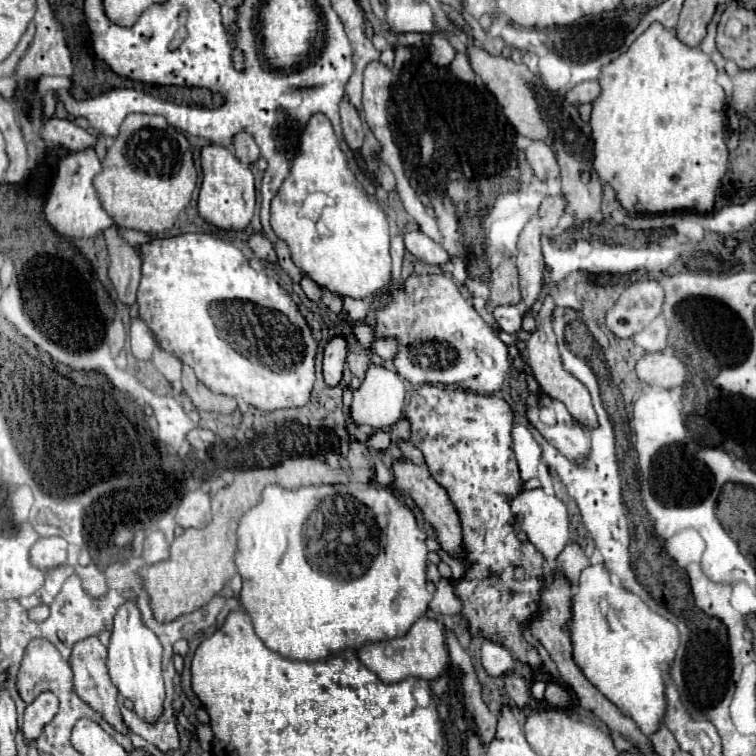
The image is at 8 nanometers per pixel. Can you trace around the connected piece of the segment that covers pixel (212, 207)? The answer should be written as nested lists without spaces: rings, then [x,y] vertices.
[[[206,145],[200,151],[202,187],[198,195],[198,213],[208,223],[222,229],[244,229],[256,209],[256,187],[250,167],[242,165],[236,155],[222,145]]]

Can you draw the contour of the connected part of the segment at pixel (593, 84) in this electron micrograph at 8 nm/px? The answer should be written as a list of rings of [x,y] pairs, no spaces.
[[[584,81],[580,85],[576,85],[568,95],[566,101],[572,105],[580,105],[580,103],[592,103],[596,99],[596,95],[600,95],[600,83],[598,81]]]

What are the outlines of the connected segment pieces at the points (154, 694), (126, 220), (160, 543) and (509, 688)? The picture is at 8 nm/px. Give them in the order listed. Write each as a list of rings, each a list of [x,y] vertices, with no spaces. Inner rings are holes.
[[[136,599],[124,601],[114,615],[114,627],[108,645],[108,673],[118,691],[134,703],[134,711],[138,713],[138,717],[146,721],[154,721],[156,717],[162,715],[162,701],[166,693],[160,661],[162,661],[162,643],[144,625]]]
[[[132,113],[124,119],[120,127],[120,135],[114,139],[114,145],[108,149],[106,159],[102,161],[102,173],[96,175],[94,179],[94,187],[100,195],[102,207],[120,227],[136,229],[142,233],[168,231],[174,227],[180,211],[190,203],[192,191],[196,187],[196,169],[192,161],[190,143],[184,137],[184,133],[170,127],[164,117]]]
[[[150,531],[150,533],[146,535],[142,557],[144,557],[144,561],[146,561],[148,565],[160,563],[160,561],[168,559],[168,551],[170,551],[170,545],[168,545],[164,533],[160,533],[160,531]]]
[[[504,673],[504,689],[518,707],[526,707],[530,703],[530,689],[524,677],[516,673]]]

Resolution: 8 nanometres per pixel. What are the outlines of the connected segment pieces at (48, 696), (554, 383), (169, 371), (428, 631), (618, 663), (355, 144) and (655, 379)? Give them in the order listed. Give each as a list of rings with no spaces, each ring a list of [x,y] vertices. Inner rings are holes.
[[[50,691],[40,693],[32,703],[28,703],[24,711],[24,729],[22,729],[26,741],[28,743],[34,741],[42,733],[44,725],[48,725],[54,719],[56,713],[58,713],[58,697]]]
[[[546,297],[544,307],[536,315],[538,331],[532,333],[530,341],[528,341],[528,363],[532,367],[532,373],[534,373],[536,381],[540,383],[540,387],[542,387],[542,391],[546,395],[552,395],[552,399],[560,399],[568,407],[568,413],[580,425],[584,425],[584,427],[596,427],[596,411],[594,411],[594,405],[592,405],[590,391],[574,375],[568,375],[568,371],[564,371],[560,353],[558,353],[558,345],[556,345],[556,337],[554,337],[554,331],[552,331],[552,311],[554,311],[554,307],[556,305],[554,305],[552,297]]]
[[[158,347],[154,351],[154,357],[152,357],[156,369],[170,381],[170,383],[178,383],[180,381],[180,371],[182,371],[182,361],[174,355],[174,353],[168,353],[164,351],[162,347]]]
[[[422,617],[412,625],[408,635],[390,639],[390,641],[368,643],[358,649],[358,657],[370,671],[376,671],[382,683],[398,683],[406,677],[418,677],[418,679],[432,681],[450,663],[450,655],[446,647],[446,629],[438,619]]]
[[[590,565],[580,573],[578,593],[572,595],[572,617],[568,631],[572,639],[574,663],[582,669],[586,679],[610,703],[614,703],[620,713],[634,719],[646,737],[654,735],[660,729],[666,713],[666,677],[670,675],[672,659],[676,657],[676,649],[680,645],[678,627],[660,613],[652,611],[638,595],[630,593],[626,587],[614,585],[604,565]]]
[[[344,101],[340,107],[340,115],[342,115],[342,129],[344,129],[344,139],[346,139],[348,147],[352,151],[360,149],[362,141],[364,141],[364,129],[362,129],[362,121],[360,121],[356,109],[348,101]]]
[[[672,351],[644,355],[636,363],[636,373],[640,381],[656,387],[678,387],[686,381],[686,367]]]

